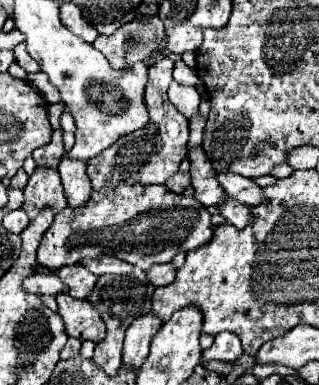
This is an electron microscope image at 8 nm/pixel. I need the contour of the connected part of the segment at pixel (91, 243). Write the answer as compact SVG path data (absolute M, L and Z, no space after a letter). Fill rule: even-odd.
M125 183L117 189L105 187L103 191L93 191L85 207L65 207L55 215L41 239L37 263L49 269L61 269L81 259L111 255L149 271L157 263L171 263L177 253L189 253L209 243L213 237L213 223L207 207L193 197L173 193L167 197L167 193L171 191L157 185L127 187Z

